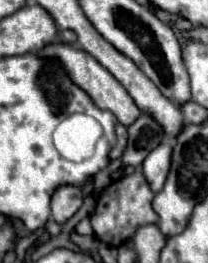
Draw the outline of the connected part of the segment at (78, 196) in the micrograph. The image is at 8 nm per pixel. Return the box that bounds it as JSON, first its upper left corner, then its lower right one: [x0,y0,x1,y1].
[51,184,83,224]

